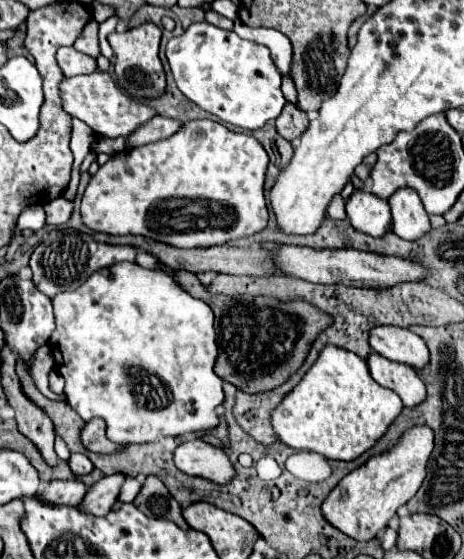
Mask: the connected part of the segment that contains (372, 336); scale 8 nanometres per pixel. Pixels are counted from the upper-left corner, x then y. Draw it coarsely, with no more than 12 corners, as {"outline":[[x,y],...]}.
{"outline":[[377,325],[369,331],[375,353],[427,365],[425,341],[405,327]]}

